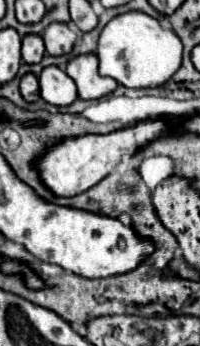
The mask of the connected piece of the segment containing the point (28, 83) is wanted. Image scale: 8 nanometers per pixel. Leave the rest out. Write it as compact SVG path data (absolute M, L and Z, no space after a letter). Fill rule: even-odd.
M29 73L29 75L25 75L25 77L21 79L21 95L23 95L23 99L29 101L29 103L39 101L39 81L37 81L35 75Z

